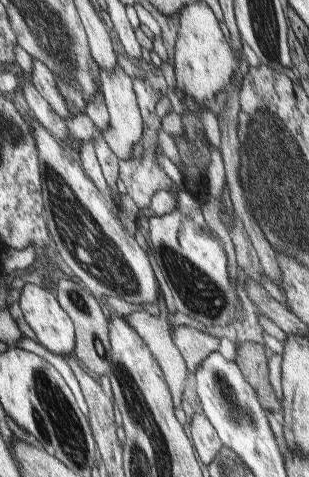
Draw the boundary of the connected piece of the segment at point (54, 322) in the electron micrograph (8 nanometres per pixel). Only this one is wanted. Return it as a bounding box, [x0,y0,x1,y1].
[19,284,74,356]

